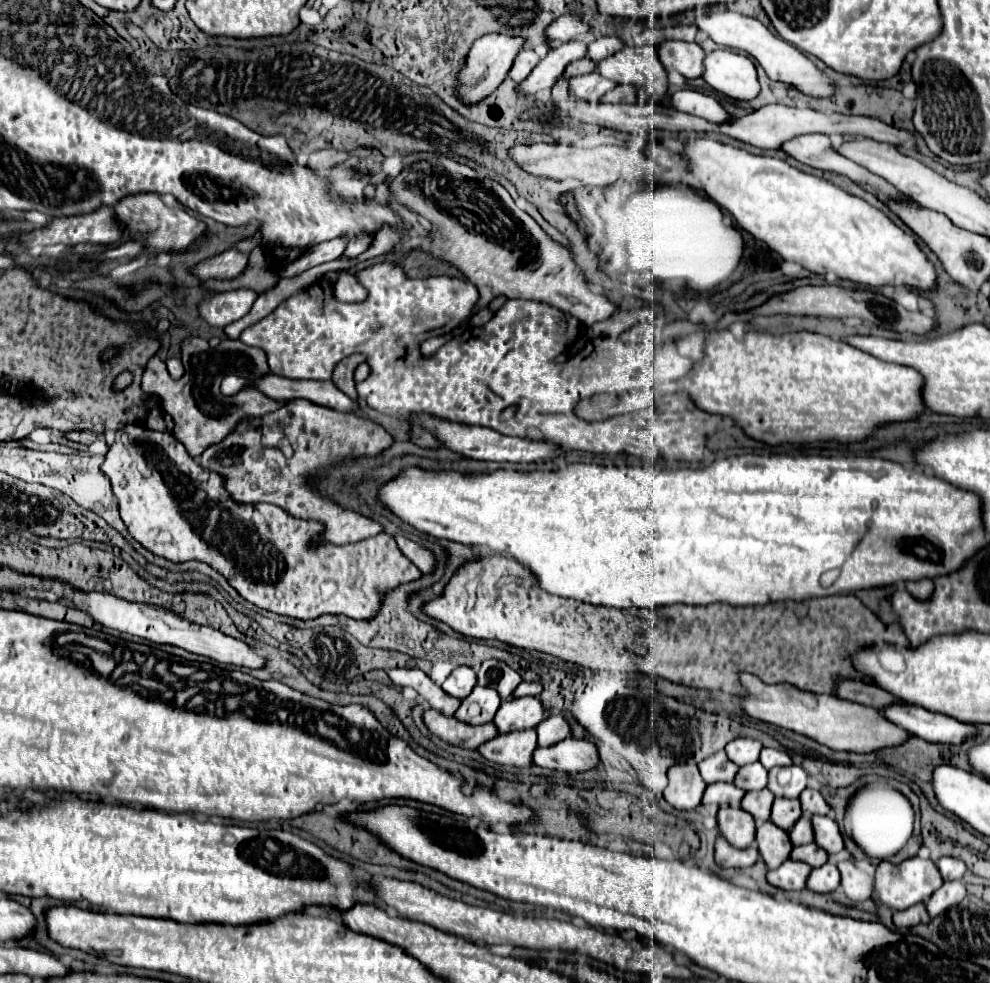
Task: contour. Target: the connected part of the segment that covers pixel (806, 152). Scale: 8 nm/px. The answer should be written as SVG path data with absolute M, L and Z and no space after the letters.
M810 134L810 136L800 136L794 138L792 142L786 142L782 146L782 150L786 154L790 154L792 158L796 158L802 164L808 164L812 168L820 168L820 170L830 170L830 172L838 172L848 176L854 182L862 182L862 184L870 184L874 188L878 188L884 194L890 196L900 196L904 198L894 186L888 186L886 182L882 182L882 178L876 178L874 174L870 174L868 170L864 170L862 166L854 164L852 160L840 156L834 152L830 138L822 136L822 134Z

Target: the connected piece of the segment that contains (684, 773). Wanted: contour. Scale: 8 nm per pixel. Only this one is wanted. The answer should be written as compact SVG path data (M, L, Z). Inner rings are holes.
M676 764L668 770L668 786L664 800L676 810L694 810L700 806L704 794L704 780L694 764Z

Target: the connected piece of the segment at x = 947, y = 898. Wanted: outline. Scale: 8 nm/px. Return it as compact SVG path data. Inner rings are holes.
M944 882L926 902L928 914L934 918L936 914L940 914L942 910L948 910L956 904L962 902L962 898L966 896L966 888L962 882Z

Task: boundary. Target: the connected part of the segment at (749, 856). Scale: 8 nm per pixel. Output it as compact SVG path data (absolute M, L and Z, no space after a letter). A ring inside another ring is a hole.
M722 836L716 838L714 844L714 856L716 856L716 864L722 868L748 868L758 860L758 848L750 846L750 848L734 848L732 844L728 844Z

